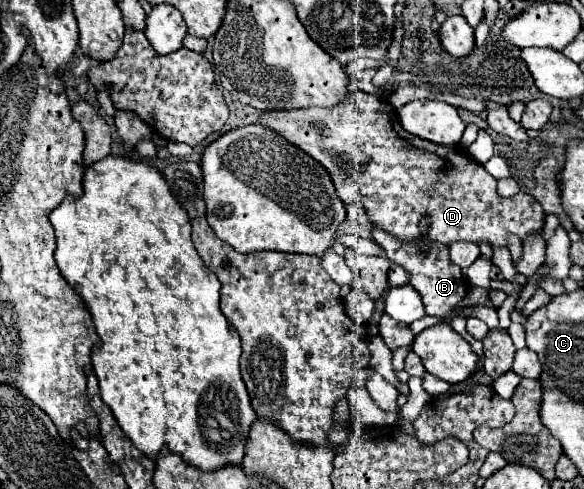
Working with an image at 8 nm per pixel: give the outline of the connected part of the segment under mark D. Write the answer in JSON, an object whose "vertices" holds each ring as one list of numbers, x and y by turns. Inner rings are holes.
{"vertices":[[350,92,342,102,332,108,308,106,298,110,264,110,258,120,260,126,268,130,276,130,278,136,286,138,290,144,298,146,306,154,310,154,316,162,320,162,334,186,338,198,348,206,352,202,362,202,366,214,370,216,370,224,380,230,388,230,388,234,402,238,404,242,424,242,426,244,444,244,452,242,486,242,490,246,508,246,508,238,514,234,522,242,528,236,540,234,544,226,544,210,530,194,516,194,512,198,504,198,498,194,498,180,486,172,482,164,472,160,464,150,438,146,436,142,422,140,418,136,402,130,396,110,392,108,386,96,374,96,368,92],[428,214,432,218,432,226,426,234,420,234,418,222]]}

